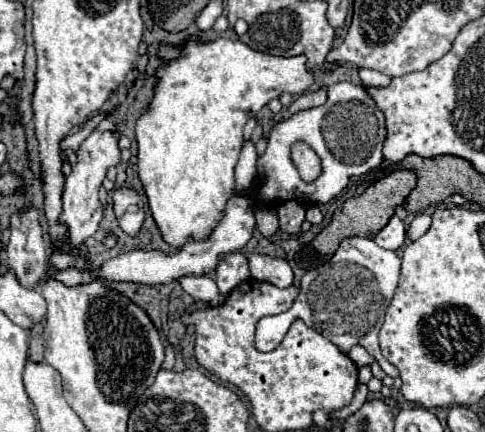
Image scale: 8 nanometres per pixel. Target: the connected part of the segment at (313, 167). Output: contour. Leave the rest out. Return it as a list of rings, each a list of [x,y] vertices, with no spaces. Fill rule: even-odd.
[[[296,143],[292,147],[292,159],[304,181],[314,181],[320,175],[320,159],[306,143]]]

